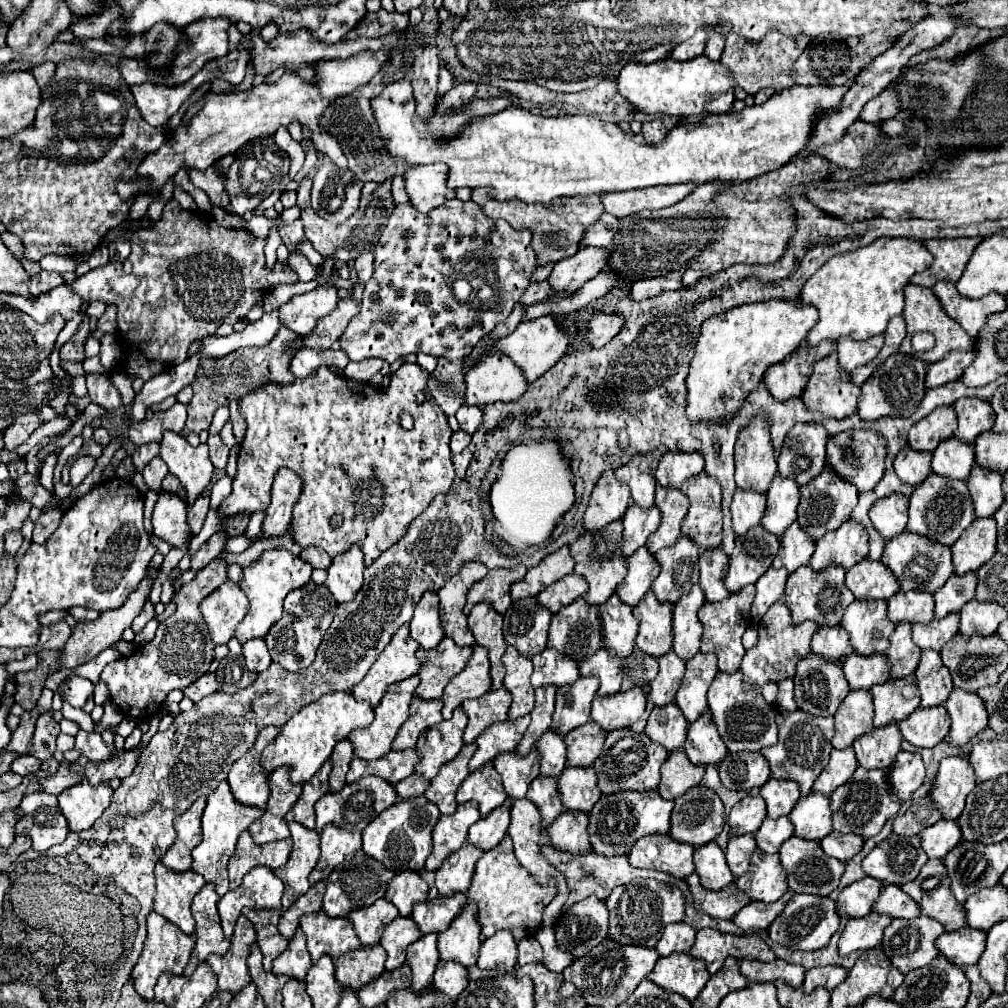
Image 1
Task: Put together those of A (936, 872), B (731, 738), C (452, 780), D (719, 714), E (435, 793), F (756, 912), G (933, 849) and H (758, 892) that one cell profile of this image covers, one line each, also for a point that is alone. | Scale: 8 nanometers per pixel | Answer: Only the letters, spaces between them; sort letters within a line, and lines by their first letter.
A
B D
C E
F
G
H

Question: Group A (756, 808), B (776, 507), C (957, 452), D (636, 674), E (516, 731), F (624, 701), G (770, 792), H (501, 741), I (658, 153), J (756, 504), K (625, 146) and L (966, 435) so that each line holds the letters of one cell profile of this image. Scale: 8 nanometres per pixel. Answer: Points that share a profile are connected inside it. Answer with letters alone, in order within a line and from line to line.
A
B
C
D
E H
F
G
I K
J
L

